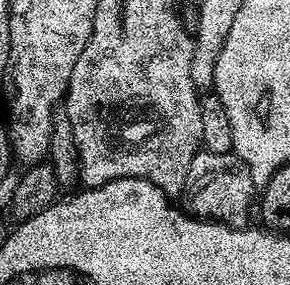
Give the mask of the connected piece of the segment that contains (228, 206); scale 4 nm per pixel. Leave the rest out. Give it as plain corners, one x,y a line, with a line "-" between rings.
201,148
194,160
190,160
190,172
186,172
182,206
187,213
195,217
225,222
227,226
240,228
249,221
248,213
251,210
253,213
254,203
258,198
258,187
250,176
248,165
234,152
225,150

